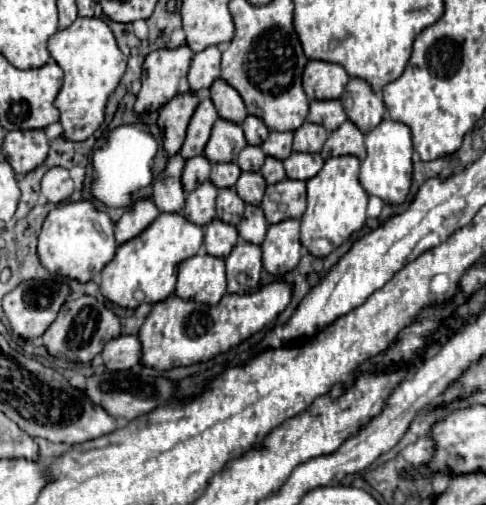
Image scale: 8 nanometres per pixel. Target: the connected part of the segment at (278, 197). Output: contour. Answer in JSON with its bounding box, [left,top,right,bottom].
[260,177,306,223]

